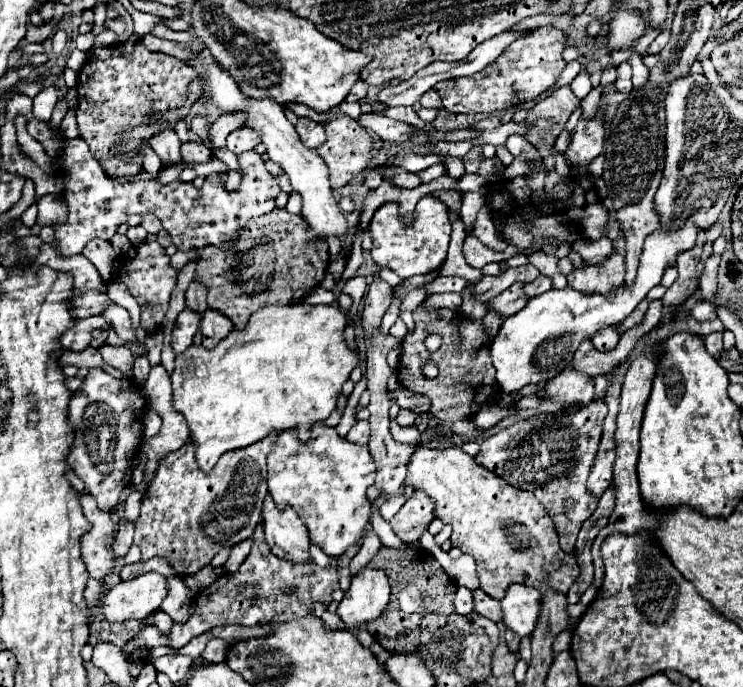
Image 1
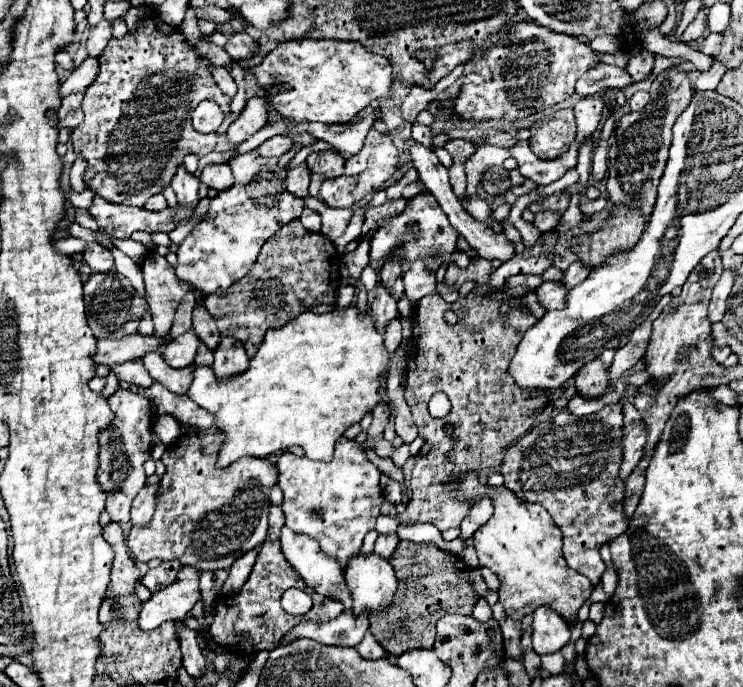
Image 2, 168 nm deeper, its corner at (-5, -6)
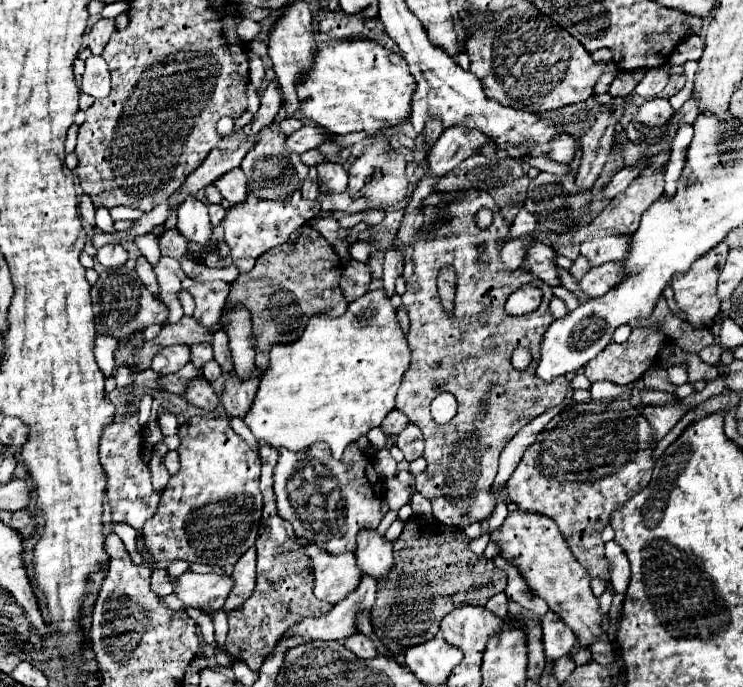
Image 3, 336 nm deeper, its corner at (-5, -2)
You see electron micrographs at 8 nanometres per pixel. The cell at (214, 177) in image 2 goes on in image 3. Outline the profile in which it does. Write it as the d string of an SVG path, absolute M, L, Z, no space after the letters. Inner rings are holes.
M233 168L229 172L225 172L223 176L219 176L215 182L213 182L215 188L219 188L221 196L225 200L229 200L231 204L239 204L239 200L245 198L245 192L247 192L247 186L245 186L245 174L241 168Z

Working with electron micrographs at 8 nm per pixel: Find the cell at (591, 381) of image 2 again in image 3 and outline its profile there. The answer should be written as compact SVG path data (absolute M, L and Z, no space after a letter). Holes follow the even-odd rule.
M633 328L631 336L625 344L611 342L595 360L589 360L585 364L585 376L589 382L609 380L609 382L619 384L619 386L631 384L653 364L657 352L659 352L659 344L663 344L663 342L665 342L665 336L659 334L657 328Z

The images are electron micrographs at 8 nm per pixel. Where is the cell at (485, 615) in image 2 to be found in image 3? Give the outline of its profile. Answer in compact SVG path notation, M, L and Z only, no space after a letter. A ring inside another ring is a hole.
M501 592L501 594L495 594L487 604L485 604L487 610L491 610L493 614L497 614L499 618L507 616L507 596Z

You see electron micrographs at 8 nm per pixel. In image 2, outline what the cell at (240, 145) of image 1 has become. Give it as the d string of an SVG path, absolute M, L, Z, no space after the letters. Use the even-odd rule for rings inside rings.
M275 136L275 138L269 138L267 142L263 142L257 150L261 156L283 156L285 152L289 152L293 146L293 140L289 136Z

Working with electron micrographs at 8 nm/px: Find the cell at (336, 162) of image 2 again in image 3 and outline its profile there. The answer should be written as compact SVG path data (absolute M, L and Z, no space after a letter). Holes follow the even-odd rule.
M321 162L315 166L321 192L343 192L347 188L347 170L339 162Z

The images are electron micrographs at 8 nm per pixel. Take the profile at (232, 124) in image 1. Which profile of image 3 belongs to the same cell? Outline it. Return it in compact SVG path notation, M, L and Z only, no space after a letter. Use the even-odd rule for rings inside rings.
M269 82L267 88L261 92L261 106L259 106L259 110L255 112L253 120L243 128L243 132L247 136L257 134L263 126L273 122L273 118L277 116L279 108L281 108L281 92L277 90L277 86L273 82Z

